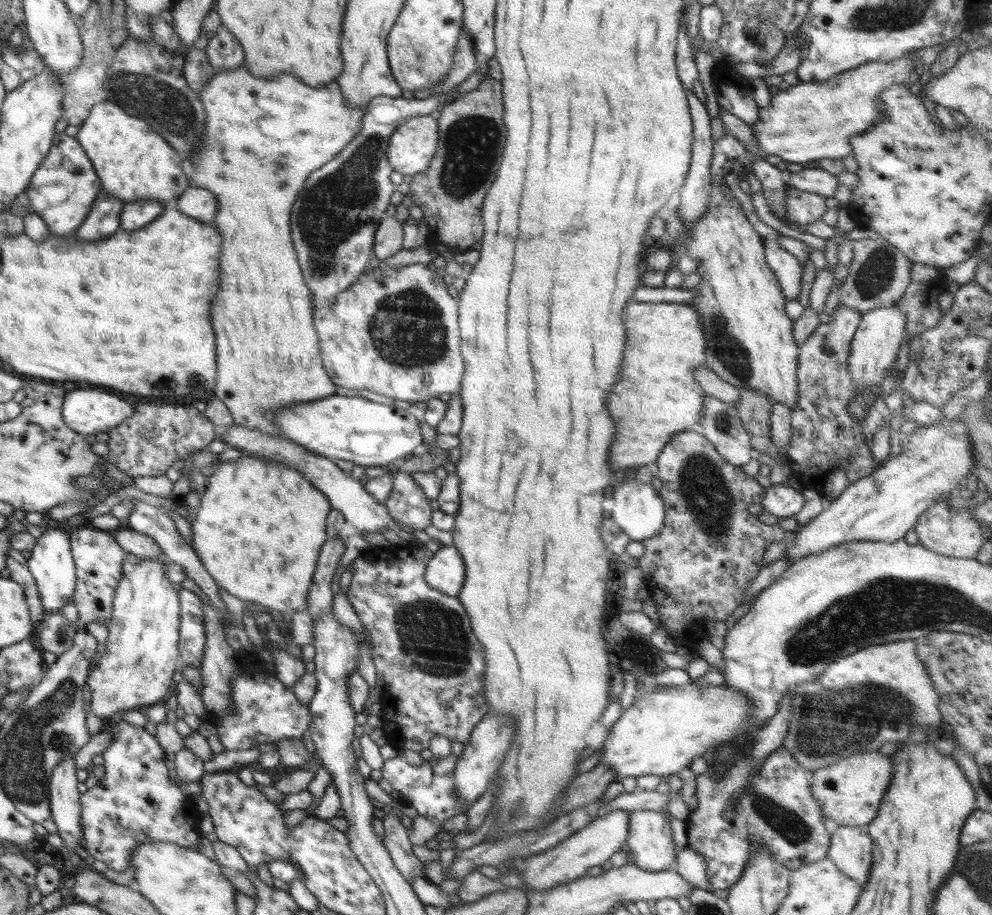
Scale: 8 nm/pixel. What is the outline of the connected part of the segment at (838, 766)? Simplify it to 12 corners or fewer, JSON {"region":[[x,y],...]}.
{"region":[[878,751],[813,771],[824,820],[866,827],[892,773]]}

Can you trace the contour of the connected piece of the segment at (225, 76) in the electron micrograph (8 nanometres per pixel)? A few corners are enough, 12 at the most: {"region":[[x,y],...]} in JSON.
{"region":[[214,73],[190,182],[222,236],[215,396],[328,397],[290,214],[360,131],[335,81]]}

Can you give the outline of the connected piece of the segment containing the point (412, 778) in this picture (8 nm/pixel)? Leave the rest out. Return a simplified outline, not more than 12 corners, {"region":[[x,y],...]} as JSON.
{"region":[[459,757],[411,766],[382,761],[382,778],[403,804],[438,823],[465,814],[454,768]]}

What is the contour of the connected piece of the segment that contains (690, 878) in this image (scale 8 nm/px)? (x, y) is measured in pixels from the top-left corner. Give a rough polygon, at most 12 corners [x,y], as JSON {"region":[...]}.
{"region":[[684,846],[673,869],[694,889],[712,891],[702,854]]}

